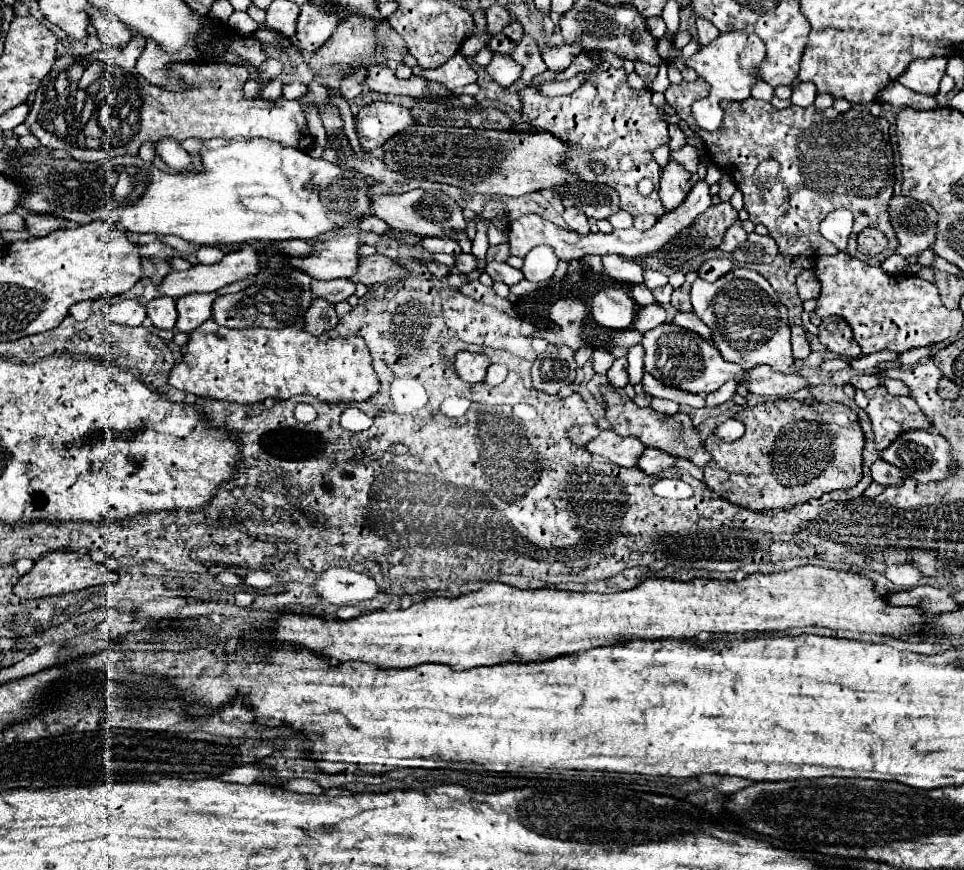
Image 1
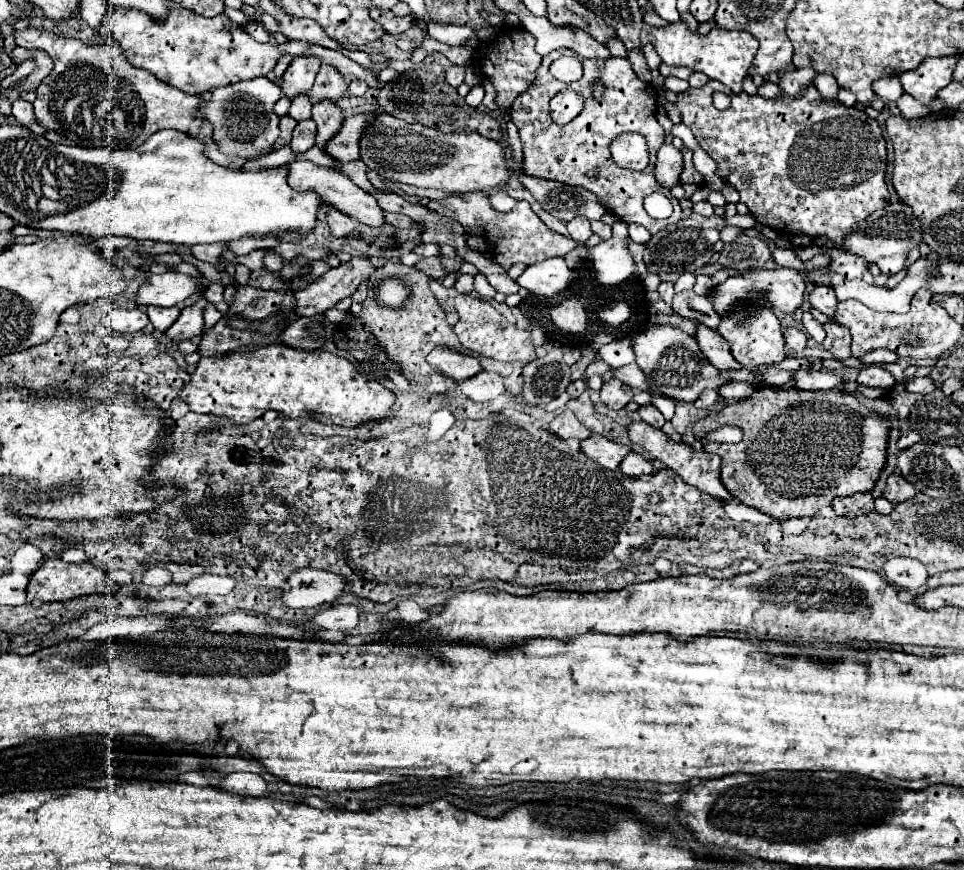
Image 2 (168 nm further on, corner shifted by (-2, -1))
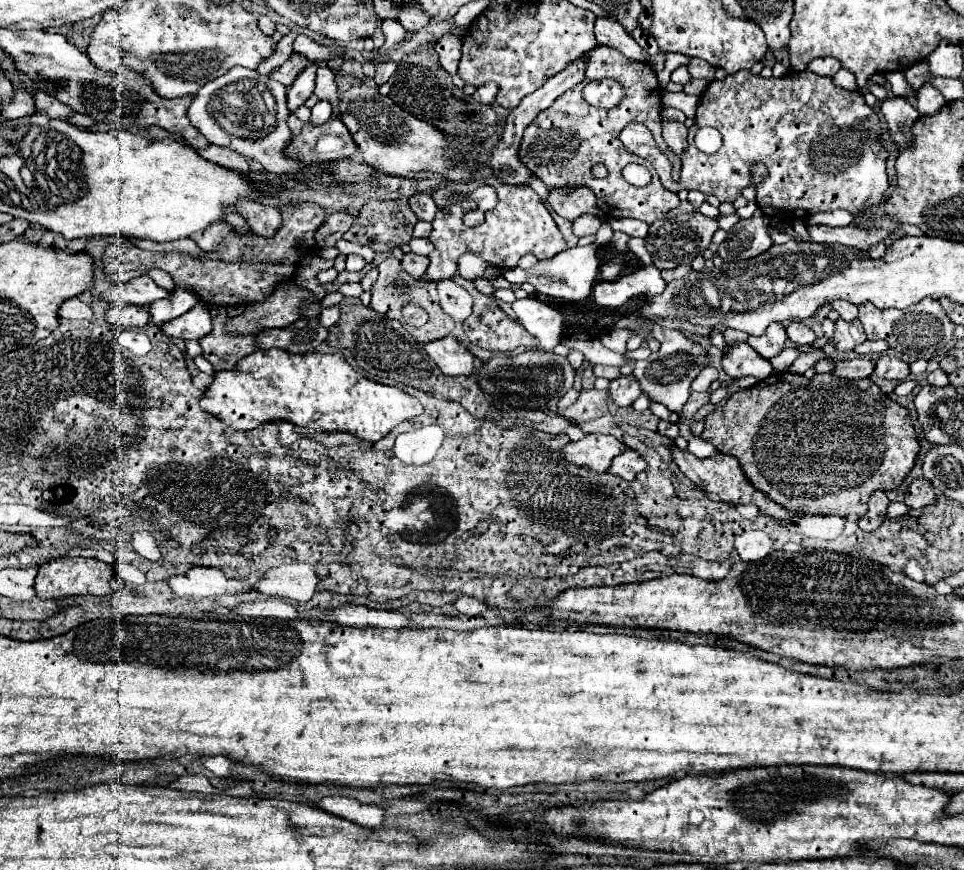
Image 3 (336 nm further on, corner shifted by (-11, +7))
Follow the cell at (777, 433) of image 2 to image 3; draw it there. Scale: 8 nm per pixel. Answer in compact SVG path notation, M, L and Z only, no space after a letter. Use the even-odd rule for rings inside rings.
M774 372L772 376L760 380L756 386L746 388L746 390L738 390L734 392L726 404L718 406L716 410L712 410L706 418L704 418L704 432L700 434L702 438L710 440L716 450L720 452L728 452L730 456L734 456L740 466L742 472L746 474L746 478L750 480L750 484L764 492L770 500L774 500L776 504L788 508L790 512L802 512L802 514L824 514L824 516L848 516L848 514L856 514L856 516L864 516L866 514L866 504L868 498L874 490L894 490L902 484L904 476L912 470L914 462L916 462L916 454L920 450L918 440L916 440L916 432L912 428L912 420L906 408L902 408L900 404L896 404L894 400L890 400L886 394L880 392L880 388L870 380L870 378L862 378L862 380L844 380L844 378L836 378L834 374L814 374L814 378L806 378L800 374L792 374L792 372Z

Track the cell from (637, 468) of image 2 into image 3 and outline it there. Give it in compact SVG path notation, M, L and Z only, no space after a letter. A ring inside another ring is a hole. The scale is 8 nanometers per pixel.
M626 448L622 454L618 454L614 460L612 460L612 466L610 466L610 472L612 474L618 474L622 476L624 480L634 480L638 472L646 470L646 462L640 454L636 454L632 448Z

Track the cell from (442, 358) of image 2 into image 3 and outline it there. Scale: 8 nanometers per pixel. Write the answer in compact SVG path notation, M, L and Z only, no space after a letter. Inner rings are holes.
M444 336L440 340L428 342L426 352L444 374L470 376L476 370L474 354L464 344L460 344L454 336Z

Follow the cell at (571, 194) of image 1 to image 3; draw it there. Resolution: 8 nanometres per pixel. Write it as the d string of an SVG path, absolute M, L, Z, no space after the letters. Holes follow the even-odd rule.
M578 186L576 190L552 188L546 202L554 208L556 214L560 214L566 220L576 220L582 214L596 214L596 216L600 214L596 196L586 186Z

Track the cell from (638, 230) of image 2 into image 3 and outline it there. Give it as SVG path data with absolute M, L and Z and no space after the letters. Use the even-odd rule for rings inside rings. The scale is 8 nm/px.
M610 218L608 224L612 226L612 230L622 230L626 232L628 236L638 236L638 238L646 238L648 234L648 224L640 222L640 220L628 220L628 218Z

